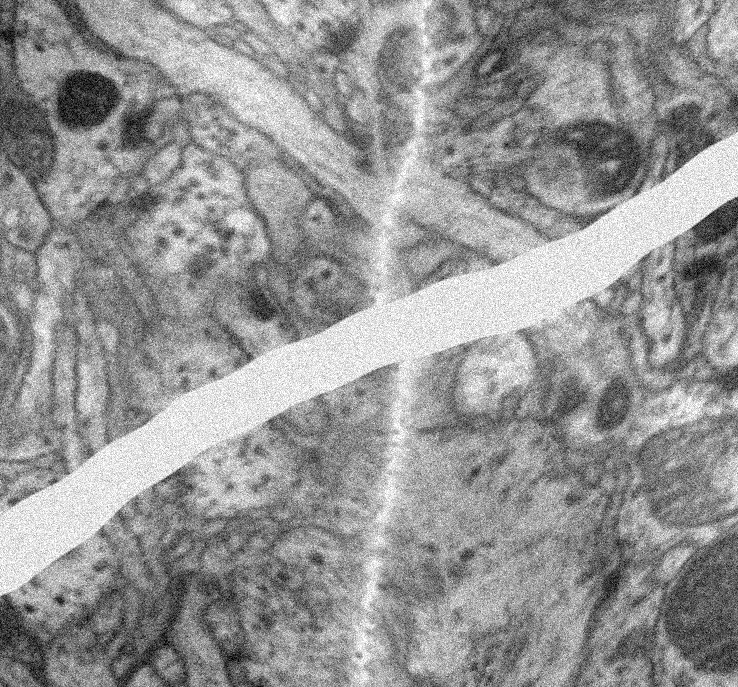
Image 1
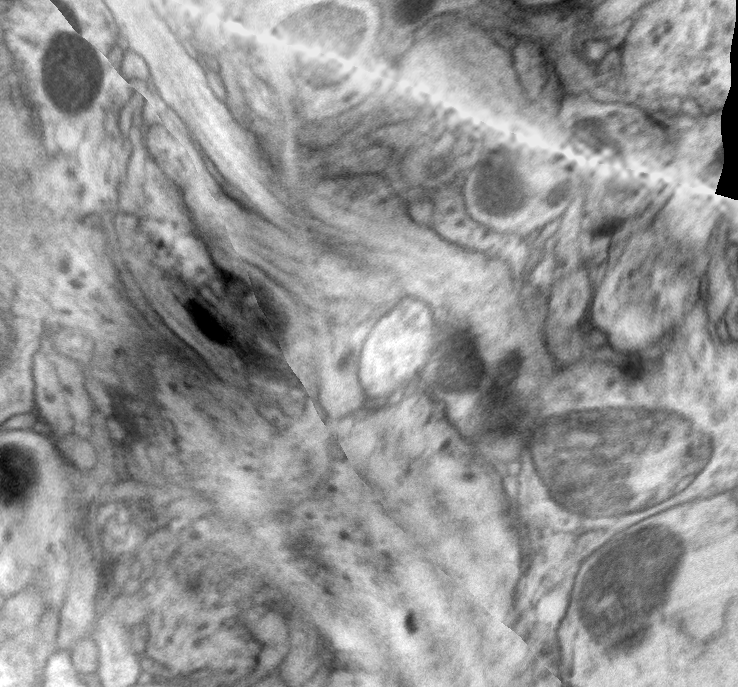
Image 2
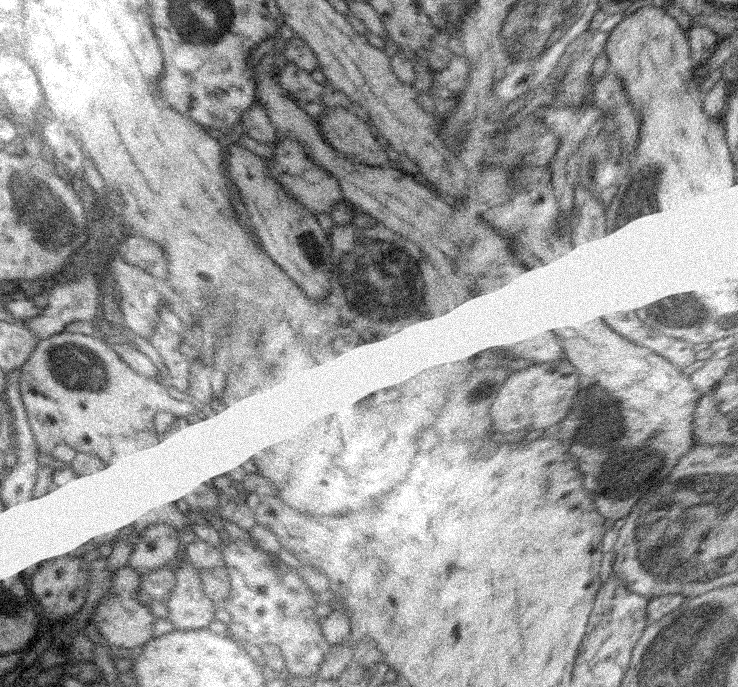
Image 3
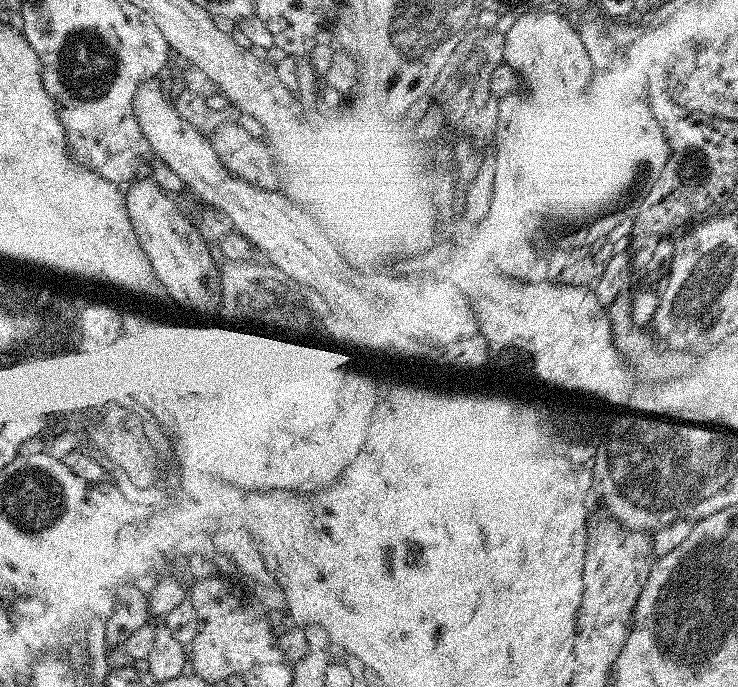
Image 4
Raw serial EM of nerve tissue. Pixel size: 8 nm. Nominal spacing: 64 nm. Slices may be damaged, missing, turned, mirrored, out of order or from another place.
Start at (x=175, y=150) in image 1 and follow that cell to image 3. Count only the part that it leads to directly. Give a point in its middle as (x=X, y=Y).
(x=257, y=124)

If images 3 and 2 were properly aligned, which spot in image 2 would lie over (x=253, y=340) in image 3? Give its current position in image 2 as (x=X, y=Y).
(x=180, y=407)

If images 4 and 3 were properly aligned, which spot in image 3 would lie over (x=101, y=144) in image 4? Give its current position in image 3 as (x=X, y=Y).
(x=202, y=87)

